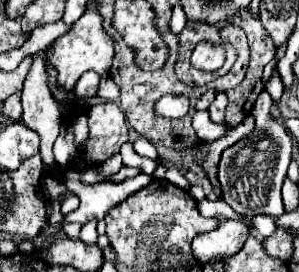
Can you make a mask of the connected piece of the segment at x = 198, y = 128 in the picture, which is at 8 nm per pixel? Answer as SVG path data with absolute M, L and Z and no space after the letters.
M197 112L193 118L193 130L203 142L215 142L219 136L227 134L227 124L217 124L209 118L207 112Z

